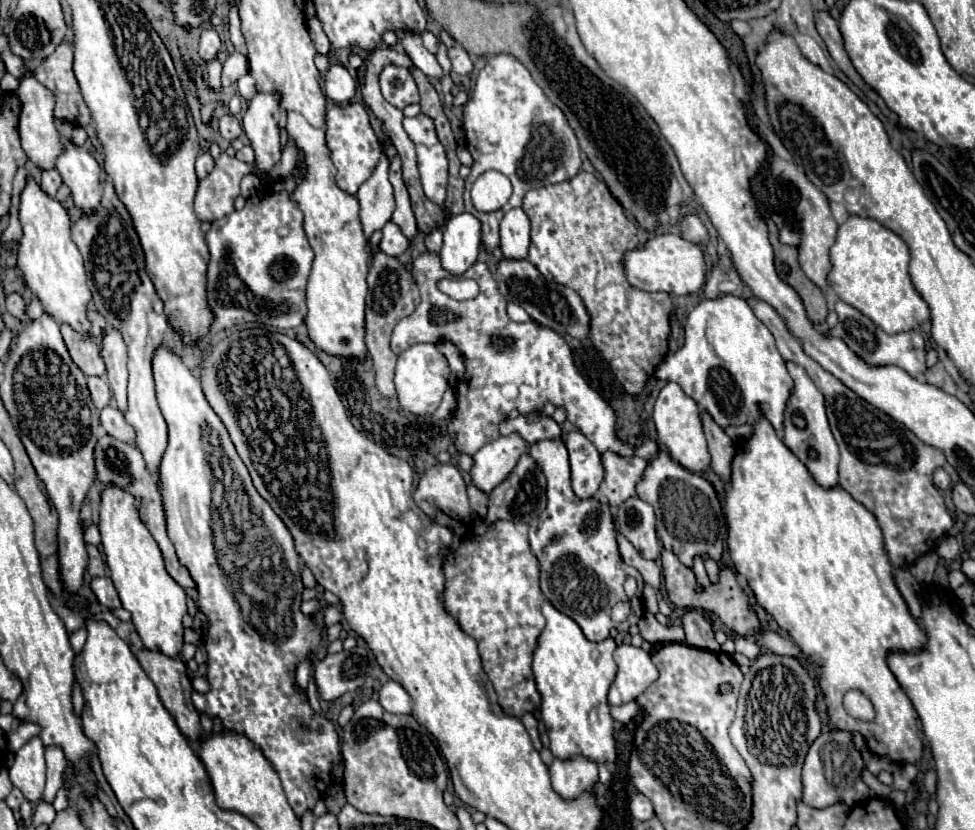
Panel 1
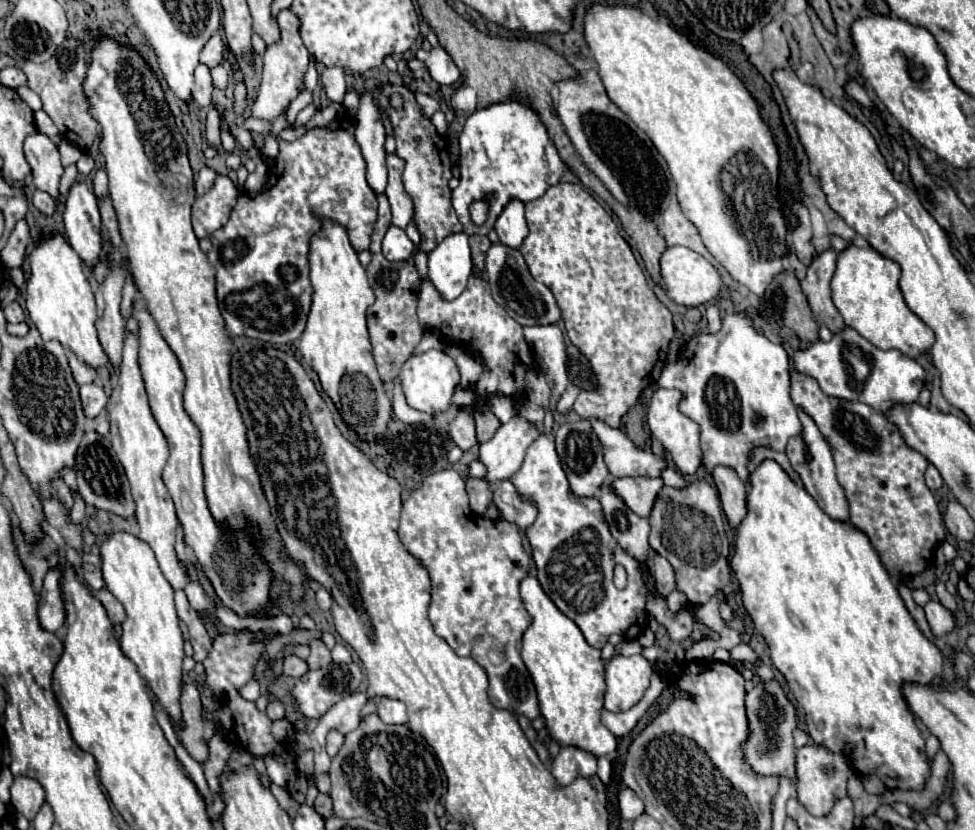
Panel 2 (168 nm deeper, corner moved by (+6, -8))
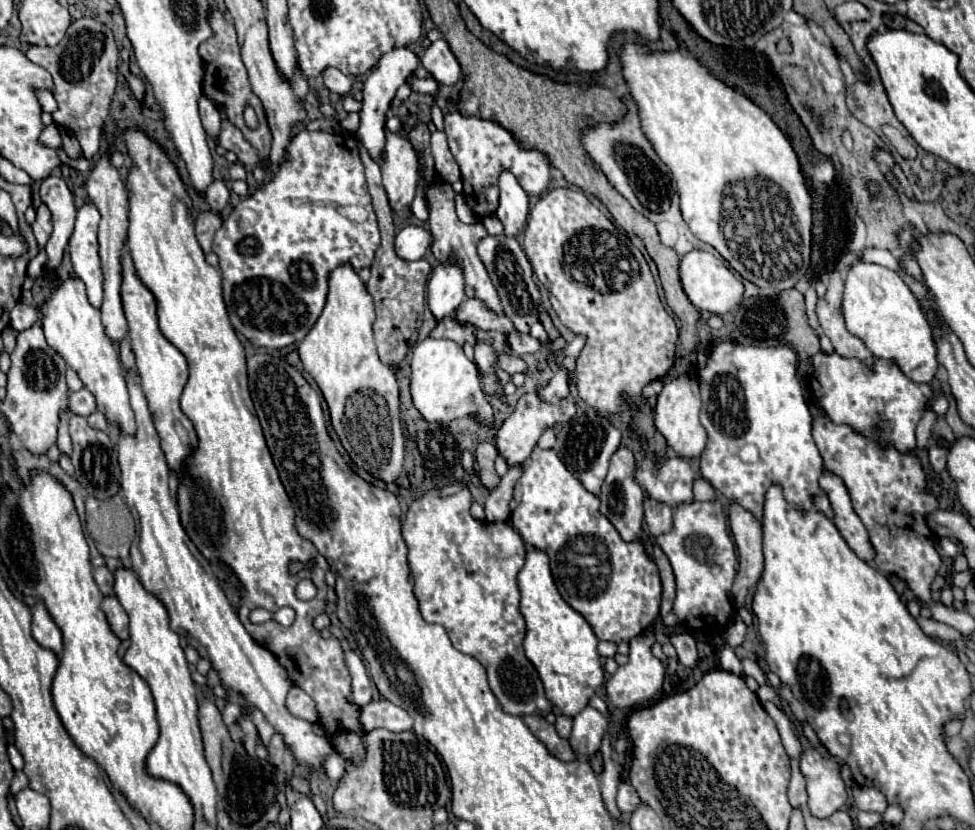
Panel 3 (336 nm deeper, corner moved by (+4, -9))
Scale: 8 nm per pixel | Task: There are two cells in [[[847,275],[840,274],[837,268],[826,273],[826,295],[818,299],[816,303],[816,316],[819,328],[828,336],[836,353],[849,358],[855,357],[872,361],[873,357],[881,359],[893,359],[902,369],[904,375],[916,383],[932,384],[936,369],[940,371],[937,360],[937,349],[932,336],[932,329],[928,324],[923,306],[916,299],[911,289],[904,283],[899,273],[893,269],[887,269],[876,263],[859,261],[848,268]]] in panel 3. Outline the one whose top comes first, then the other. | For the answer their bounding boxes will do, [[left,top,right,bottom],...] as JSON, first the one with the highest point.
[[842,260,940,383],[815,268,872,361]]

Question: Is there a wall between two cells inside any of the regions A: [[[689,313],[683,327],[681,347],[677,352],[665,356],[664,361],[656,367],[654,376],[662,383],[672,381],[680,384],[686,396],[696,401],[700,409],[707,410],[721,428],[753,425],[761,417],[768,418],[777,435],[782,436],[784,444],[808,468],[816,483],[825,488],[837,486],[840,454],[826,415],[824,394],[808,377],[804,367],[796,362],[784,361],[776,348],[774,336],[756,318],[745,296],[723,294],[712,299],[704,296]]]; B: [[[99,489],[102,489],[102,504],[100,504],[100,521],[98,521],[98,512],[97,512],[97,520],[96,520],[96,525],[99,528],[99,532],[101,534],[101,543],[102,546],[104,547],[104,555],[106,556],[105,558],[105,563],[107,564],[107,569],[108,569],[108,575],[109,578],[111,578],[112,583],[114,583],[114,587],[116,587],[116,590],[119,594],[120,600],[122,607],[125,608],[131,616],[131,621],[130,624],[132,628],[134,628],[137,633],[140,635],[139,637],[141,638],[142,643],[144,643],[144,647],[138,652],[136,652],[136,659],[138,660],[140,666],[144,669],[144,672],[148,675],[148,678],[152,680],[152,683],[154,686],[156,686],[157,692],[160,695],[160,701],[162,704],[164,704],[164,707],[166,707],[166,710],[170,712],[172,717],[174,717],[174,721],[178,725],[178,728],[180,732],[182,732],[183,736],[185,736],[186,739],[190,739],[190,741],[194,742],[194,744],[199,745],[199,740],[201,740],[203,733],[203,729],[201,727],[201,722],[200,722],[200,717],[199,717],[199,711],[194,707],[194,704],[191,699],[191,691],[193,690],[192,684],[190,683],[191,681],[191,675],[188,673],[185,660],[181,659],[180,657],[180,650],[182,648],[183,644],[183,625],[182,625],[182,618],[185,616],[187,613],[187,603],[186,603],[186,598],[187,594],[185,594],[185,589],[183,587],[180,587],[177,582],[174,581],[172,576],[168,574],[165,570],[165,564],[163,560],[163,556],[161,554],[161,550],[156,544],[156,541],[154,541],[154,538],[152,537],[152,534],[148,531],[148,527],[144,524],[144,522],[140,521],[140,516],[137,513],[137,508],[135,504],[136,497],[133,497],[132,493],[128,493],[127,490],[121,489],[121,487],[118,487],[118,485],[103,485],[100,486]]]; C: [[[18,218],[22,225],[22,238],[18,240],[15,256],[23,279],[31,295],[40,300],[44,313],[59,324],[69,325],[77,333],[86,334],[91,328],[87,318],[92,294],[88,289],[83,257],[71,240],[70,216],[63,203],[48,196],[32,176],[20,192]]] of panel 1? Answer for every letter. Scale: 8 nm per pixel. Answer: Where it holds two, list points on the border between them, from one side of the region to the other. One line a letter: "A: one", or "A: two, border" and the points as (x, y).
A: two, border (785, 361), (785, 367), (792, 380), (792, 387), (783, 409), (782, 435)
B: two, border (145, 648), (160, 651), (168, 656), (179, 656)
C: one

